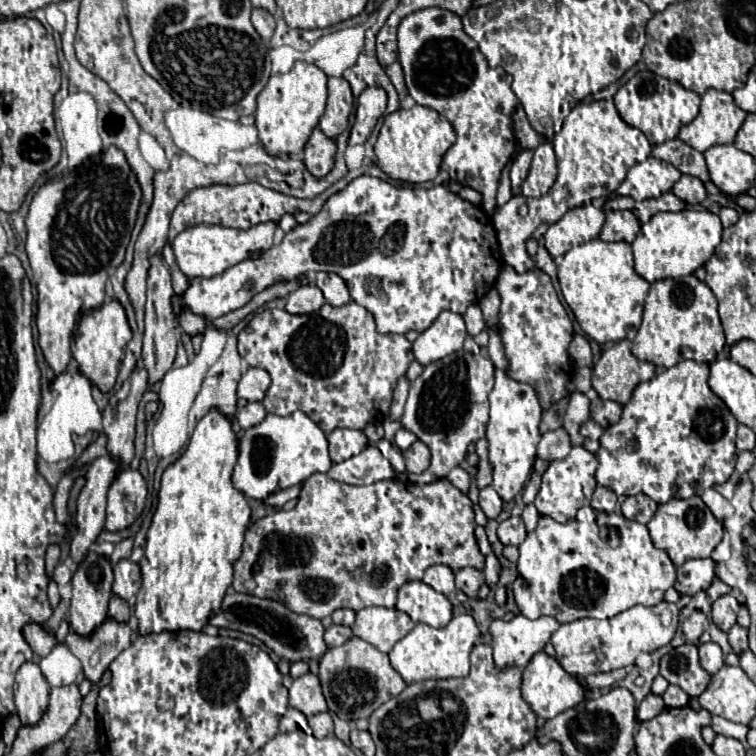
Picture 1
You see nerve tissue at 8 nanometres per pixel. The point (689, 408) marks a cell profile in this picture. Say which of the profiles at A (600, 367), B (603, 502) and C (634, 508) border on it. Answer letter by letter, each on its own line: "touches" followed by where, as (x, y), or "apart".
A: touches (638, 385)
B: touches (609, 488)
C: touches (645, 495)

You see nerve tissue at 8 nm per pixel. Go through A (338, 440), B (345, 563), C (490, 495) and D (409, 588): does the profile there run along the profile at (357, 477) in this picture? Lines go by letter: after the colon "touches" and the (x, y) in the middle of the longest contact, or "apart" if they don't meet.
A: touches (352, 455)
B: touches (355, 484)
C: apart
D: apart

